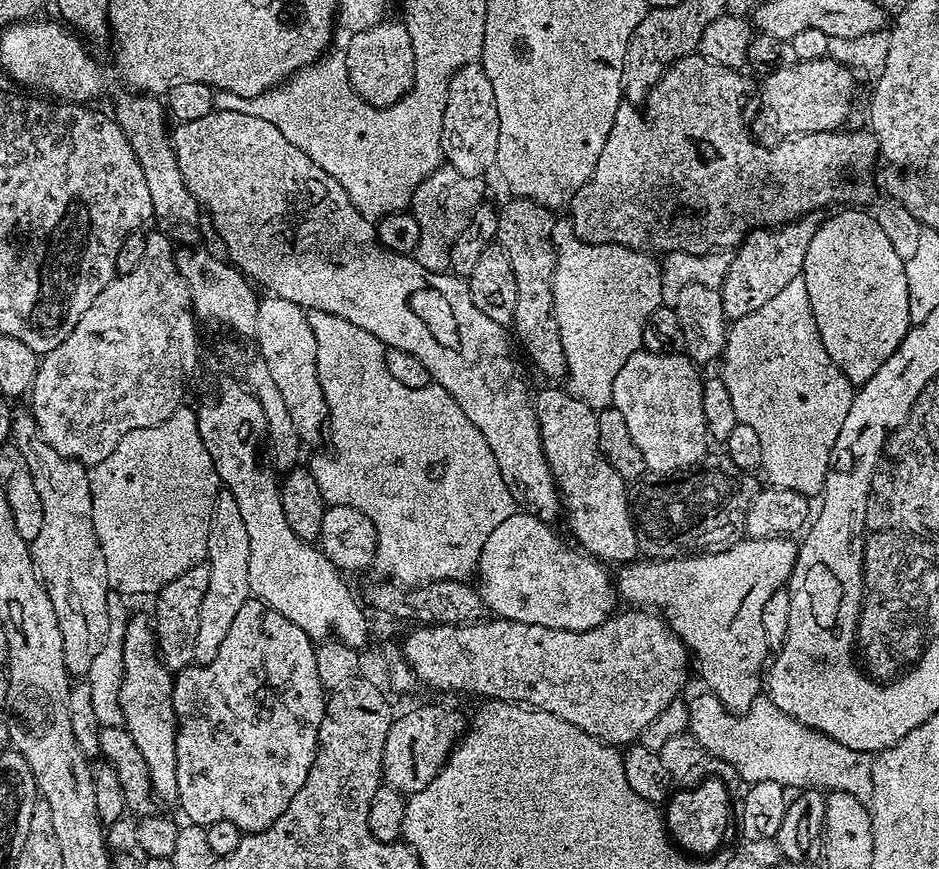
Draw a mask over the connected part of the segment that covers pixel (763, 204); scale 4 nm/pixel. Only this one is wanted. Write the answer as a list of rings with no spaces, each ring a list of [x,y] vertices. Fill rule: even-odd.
[[[699,54],[684,56],[673,62],[671,67],[664,69],[664,75],[648,91],[648,97],[641,108],[635,104],[621,103],[618,114],[614,114],[614,126],[610,126],[606,146],[602,146],[602,154],[598,154],[598,166],[594,166],[594,174],[590,174],[590,178],[582,186],[582,190],[578,190],[578,194],[574,194],[570,205],[572,229],[578,234],[578,238],[591,244],[617,244],[627,248],[636,248],[639,252],[649,254],[685,252],[691,256],[701,256],[707,252],[735,249],[744,241],[744,237],[756,228],[777,228],[779,224],[788,224],[808,212],[828,210],[831,204],[864,206],[864,203],[872,196],[872,176],[874,180],[880,155],[880,143],[871,131],[807,132],[801,136],[789,136],[787,140],[780,140],[776,144],[765,146],[755,139],[746,127],[744,99],[748,96],[748,80],[743,76],[744,74],[743,71],[734,68],[718,66],[714,61],[707,60]]]

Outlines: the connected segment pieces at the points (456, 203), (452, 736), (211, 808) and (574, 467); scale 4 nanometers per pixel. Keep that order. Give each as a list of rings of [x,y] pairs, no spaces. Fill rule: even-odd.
[[[441,166],[430,173],[412,195],[410,211],[418,222],[420,241],[414,258],[418,266],[428,272],[448,272],[450,269],[450,246],[466,230],[474,210],[485,199],[483,183],[476,178],[468,178],[449,166]]]
[[[424,704],[401,716],[399,713],[386,734],[386,750],[382,750],[383,783],[405,794],[426,790],[465,731],[463,714],[452,708],[443,708],[440,704]]]
[[[250,598],[238,610],[238,615],[234,618],[234,623],[226,633],[226,639],[222,641],[222,646],[218,646],[218,654],[209,664],[196,664],[183,668],[175,673],[172,686],[172,705],[176,715],[176,757],[178,758],[178,808],[188,815],[187,819],[194,824],[209,825],[214,822],[234,822],[241,833],[251,834],[261,832],[281,816],[290,806],[294,794],[302,790],[306,778],[310,774],[310,766],[316,757],[316,739],[320,723],[324,717],[324,706],[326,703],[326,693],[322,682],[318,682],[318,669],[314,663],[316,649],[314,642],[290,618],[282,618],[278,610],[266,606],[262,601]]]
[[[548,386],[534,396],[542,450],[560,494],[563,511],[568,512],[568,528],[575,543],[587,555],[605,565],[623,566],[637,559],[636,531],[628,509],[626,482],[606,462],[598,446],[597,413],[586,402],[571,396],[563,387]]]

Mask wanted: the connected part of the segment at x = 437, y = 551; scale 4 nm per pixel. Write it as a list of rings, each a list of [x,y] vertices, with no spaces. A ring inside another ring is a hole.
[[[308,312],[308,321],[314,330],[314,338],[318,342],[318,358],[316,359],[318,382],[322,386],[322,394],[328,403],[326,440],[332,443],[332,452],[318,453],[309,464],[306,464],[306,468],[307,471],[314,474],[314,482],[318,482],[318,490],[322,490],[325,505],[350,506],[354,510],[366,514],[366,518],[370,518],[370,522],[374,522],[374,530],[376,531],[374,568],[375,571],[378,570],[386,575],[383,577],[391,578],[404,586],[416,583],[420,586],[432,586],[438,580],[467,581],[468,575],[471,572],[473,575],[477,571],[482,546],[486,546],[486,538],[490,538],[490,534],[494,534],[494,529],[497,526],[502,526],[502,522],[506,522],[506,518],[510,518],[518,511],[518,505],[510,494],[508,484],[502,482],[498,462],[494,462],[494,454],[490,450],[490,446],[486,446],[486,438],[478,430],[478,426],[474,426],[474,422],[470,422],[470,418],[466,418],[466,414],[462,414],[462,406],[458,406],[458,402],[454,402],[454,398],[450,398],[450,394],[446,394],[446,390],[442,390],[442,386],[431,383],[425,388],[411,388],[410,386],[402,386],[402,382],[398,382],[398,378],[393,378],[390,375],[390,370],[386,370],[384,343],[378,338],[374,338],[374,334],[362,330],[362,326],[354,326],[354,322],[346,322],[346,318],[338,318],[334,314],[326,314],[325,312]]]

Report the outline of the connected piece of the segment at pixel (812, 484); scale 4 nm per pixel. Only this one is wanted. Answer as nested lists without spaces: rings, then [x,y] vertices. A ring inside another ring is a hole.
[[[803,275],[782,286],[754,314],[731,321],[727,334],[722,378],[734,402],[737,424],[751,426],[758,434],[767,483],[809,498],[819,497],[854,386],[822,346]]]

